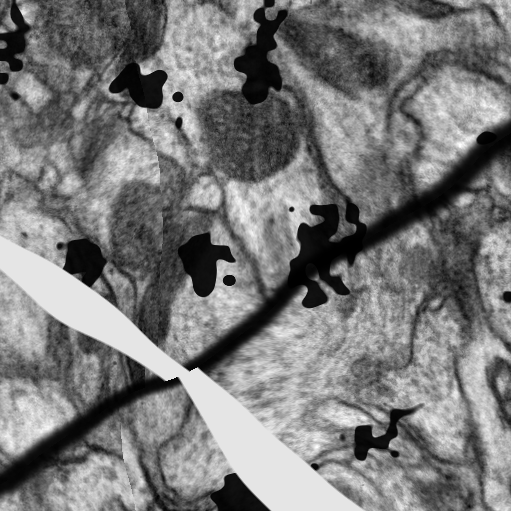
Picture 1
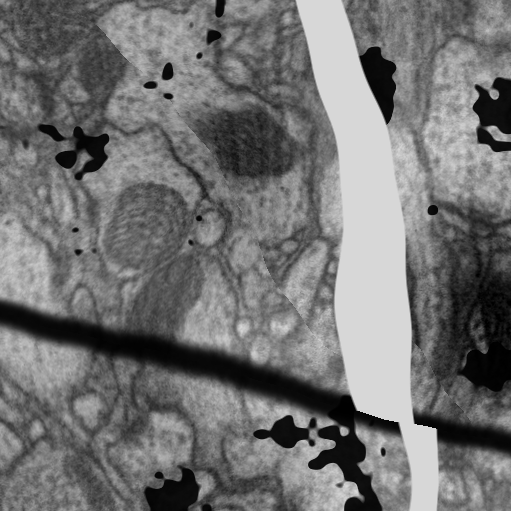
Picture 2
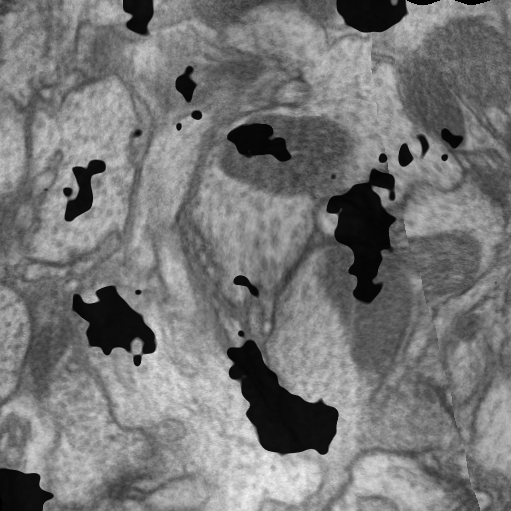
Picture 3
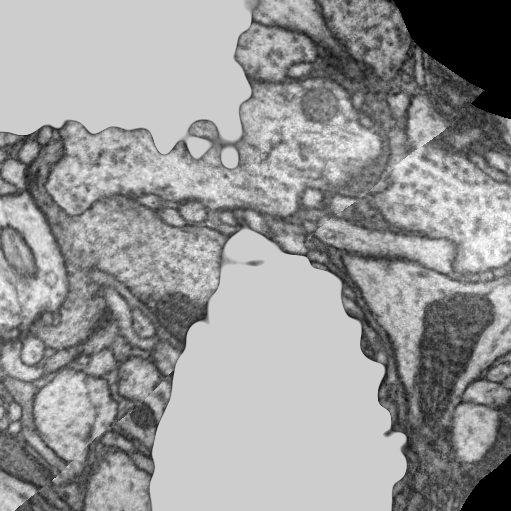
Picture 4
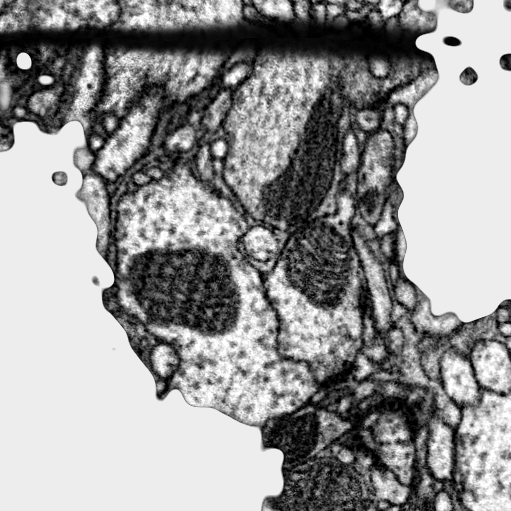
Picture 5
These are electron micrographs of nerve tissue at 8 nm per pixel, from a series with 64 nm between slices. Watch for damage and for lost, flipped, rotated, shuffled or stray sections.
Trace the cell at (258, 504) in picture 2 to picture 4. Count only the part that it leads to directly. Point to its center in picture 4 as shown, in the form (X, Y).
(29, 150)

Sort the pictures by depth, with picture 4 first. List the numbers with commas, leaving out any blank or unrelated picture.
4, 1, 3, 5, 2

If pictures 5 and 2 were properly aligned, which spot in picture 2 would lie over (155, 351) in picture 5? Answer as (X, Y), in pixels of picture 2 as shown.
(244, 77)

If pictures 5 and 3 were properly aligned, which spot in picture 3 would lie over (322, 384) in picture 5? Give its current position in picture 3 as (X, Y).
(471, 179)

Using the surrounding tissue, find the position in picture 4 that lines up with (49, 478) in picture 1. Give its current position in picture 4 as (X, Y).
(7, 327)

